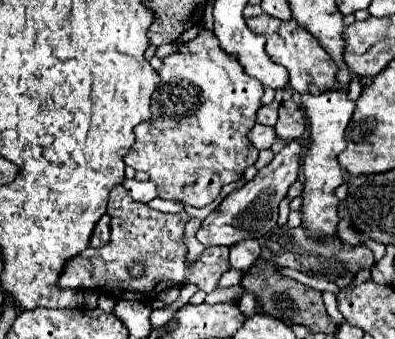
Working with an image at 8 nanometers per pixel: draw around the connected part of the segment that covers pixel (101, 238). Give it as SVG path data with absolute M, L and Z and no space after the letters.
M103 214L101 220L97 222L97 226L95 226L93 234L91 234L91 240L89 240L89 244L91 244L93 248L109 242L109 222L111 222L111 216L109 216L109 214Z

